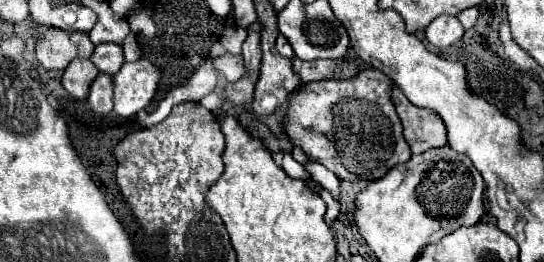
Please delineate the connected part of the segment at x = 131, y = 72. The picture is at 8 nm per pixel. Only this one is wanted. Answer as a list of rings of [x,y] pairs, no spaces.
[[[147,59],[123,63],[121,69],[113,75],[115,115],[127,119],[143,111],[157,91],[159,77],[159,69]]]

